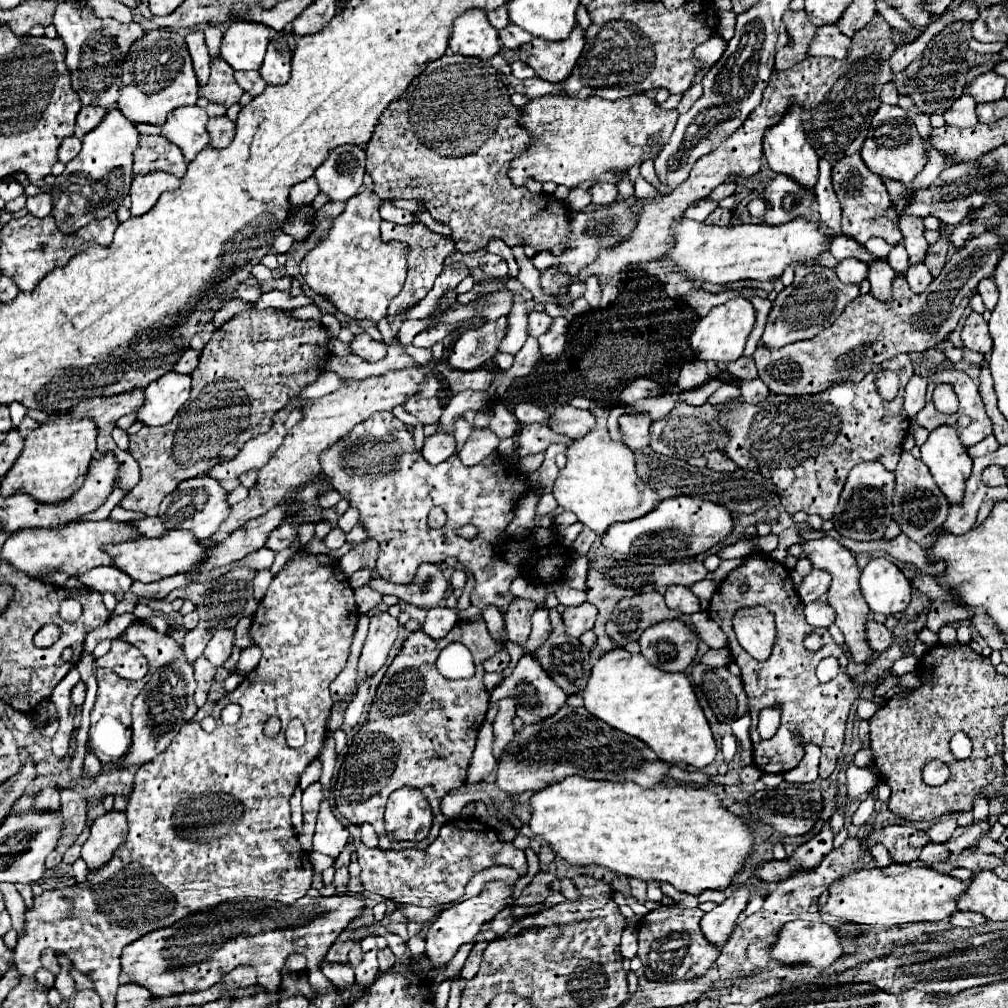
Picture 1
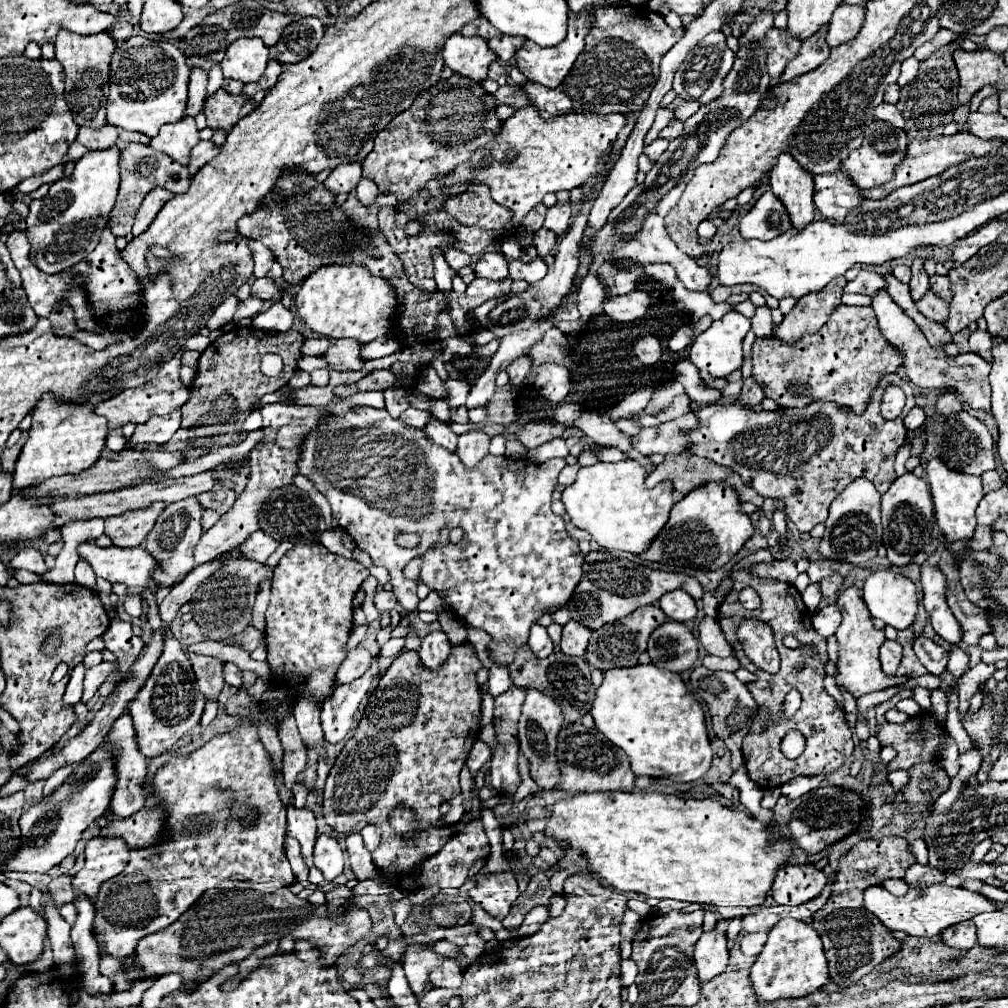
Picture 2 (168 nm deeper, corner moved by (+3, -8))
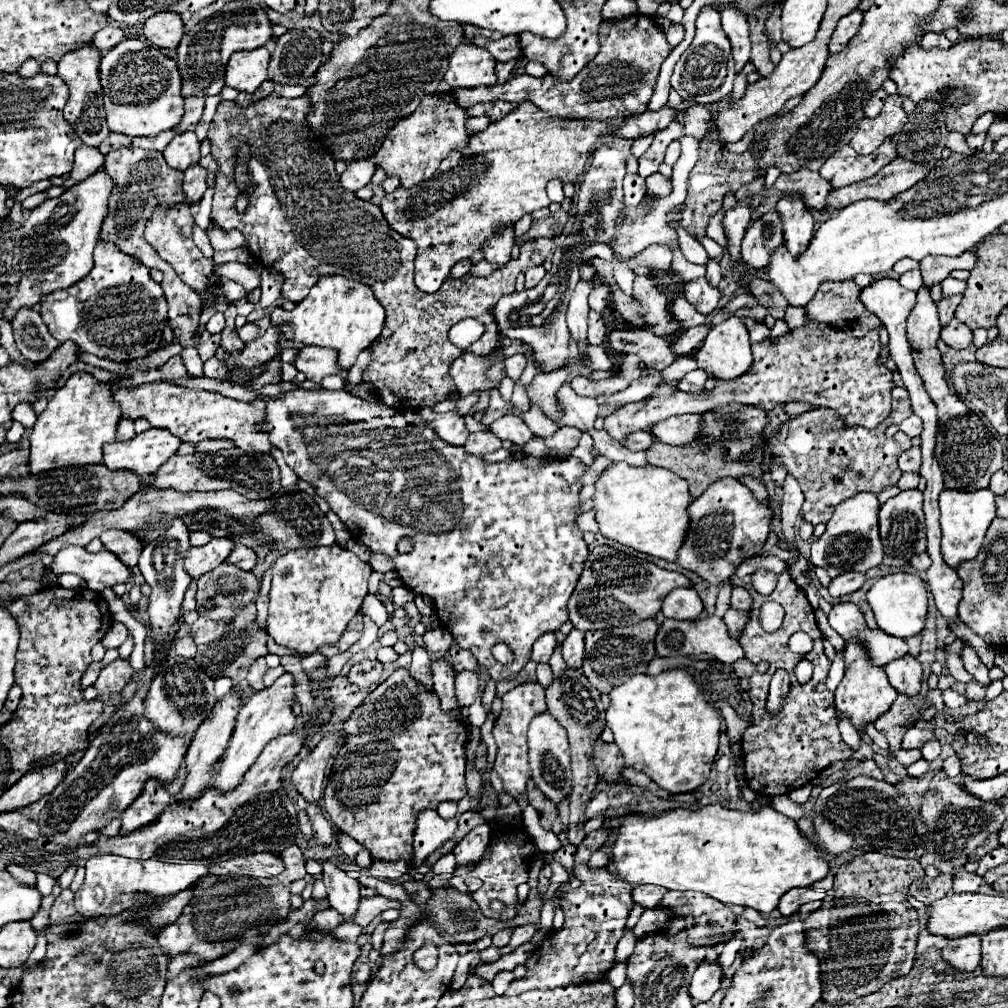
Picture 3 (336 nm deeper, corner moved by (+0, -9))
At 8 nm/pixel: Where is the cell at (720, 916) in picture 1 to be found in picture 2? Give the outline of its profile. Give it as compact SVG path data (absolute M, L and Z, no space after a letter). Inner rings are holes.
M716 927L704 931L694 949L694 963L702 983L710 981L714 975L720 975L728 965L726 933L718 931Z

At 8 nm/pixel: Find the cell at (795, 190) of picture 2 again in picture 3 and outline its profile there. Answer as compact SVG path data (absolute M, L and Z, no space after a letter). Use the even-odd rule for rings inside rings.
M783 196L775 212L779 214L783 222L783 238L787 250L797 258L805 252L809 246L809 240L813 238L813 216L805 208L803 200L793 200L795 196Z

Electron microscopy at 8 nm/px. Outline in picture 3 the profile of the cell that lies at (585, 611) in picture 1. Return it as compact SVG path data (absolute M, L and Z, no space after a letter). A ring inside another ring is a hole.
M573 628L571 634L565 638L565 642L561 644L561 654L563 654L563 660L569 668L581 668L581 662L583 662L583 632Z

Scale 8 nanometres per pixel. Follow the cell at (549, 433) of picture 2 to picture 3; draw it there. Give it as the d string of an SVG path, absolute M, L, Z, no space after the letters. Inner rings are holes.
M507 414L507 416L499 418L499 420L495 420L489 426L489 430L495 436L499 436L501 440L511 440L511 442L515 442L519 446L525 446L533 438L533 434L525 426L525 422L521 418L517 418L517 416L513 416L513 414Z

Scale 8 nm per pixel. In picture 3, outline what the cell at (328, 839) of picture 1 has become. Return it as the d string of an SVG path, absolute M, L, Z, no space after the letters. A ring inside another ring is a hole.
M323 862L323 882L329 892L329 906L335 908L345 920L351 920L359 908L359 888L361 884L349 878L341 868L333 866L333 862Z

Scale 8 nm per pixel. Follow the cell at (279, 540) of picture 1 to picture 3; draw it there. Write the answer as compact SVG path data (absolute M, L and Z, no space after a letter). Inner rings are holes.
M235 544L235 548L231 550L231 554L227 556L225 562L227 564L235 564L241 570L253 570L253 566L257 562L257 556L255 556L255 552L251 548L241 546L241 544Z

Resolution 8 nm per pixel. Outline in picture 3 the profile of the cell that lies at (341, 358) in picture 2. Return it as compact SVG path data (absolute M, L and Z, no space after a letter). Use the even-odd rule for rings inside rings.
M299 348L293 366L315 384L319 384L329 374L341 374L347 378L347 372L339 372L339 364L335 364L335 352L331 352L331 348Z

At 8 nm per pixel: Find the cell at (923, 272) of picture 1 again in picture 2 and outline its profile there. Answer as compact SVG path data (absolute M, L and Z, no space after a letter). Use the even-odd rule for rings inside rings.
M928 289L918 301L916 301L916 309L926 315L928 319L936 321L936 323L942 323L948 315L948 305L942 297L938 297L932 289Z

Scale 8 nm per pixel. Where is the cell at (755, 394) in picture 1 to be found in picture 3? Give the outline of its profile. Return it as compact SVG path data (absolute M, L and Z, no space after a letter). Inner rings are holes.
M790 402L785 404L785 412L789 417L795 417L813 408L812 405L804 402Z

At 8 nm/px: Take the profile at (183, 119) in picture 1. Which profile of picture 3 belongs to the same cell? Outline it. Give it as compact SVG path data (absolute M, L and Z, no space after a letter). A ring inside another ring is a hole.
M183 132L177 134L171 144L163 152L167 164L175 170L185 172L189 166L195 166L199 162L199 140L195 132Z

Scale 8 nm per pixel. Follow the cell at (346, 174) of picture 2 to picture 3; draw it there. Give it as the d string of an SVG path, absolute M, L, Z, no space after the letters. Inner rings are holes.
M359 160L359 162L351 162L345 172L341 174L341 186L345 190L359 190L363 186L367 186L371 182L371 176L375 172L375 164L369 160Z

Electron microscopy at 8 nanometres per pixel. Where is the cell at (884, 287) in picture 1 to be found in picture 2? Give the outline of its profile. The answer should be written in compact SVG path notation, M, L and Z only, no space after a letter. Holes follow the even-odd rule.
M880 289L872 295L872 309L876 311L878 317L878 327L882 335L892 343L896 349L904 353L904 367L908 379L918 385L918 387L928 387L928 389L952 389L960 395L962 403L970 405L972 409L990 409L990 383L988 383L988 373L990 373L990 363L984 361L976 353L962 353L958 357L950 357L944 351L936 351L928 345L926 337L918 329L918 325L904 315L904 311L892 301L886 289Z

